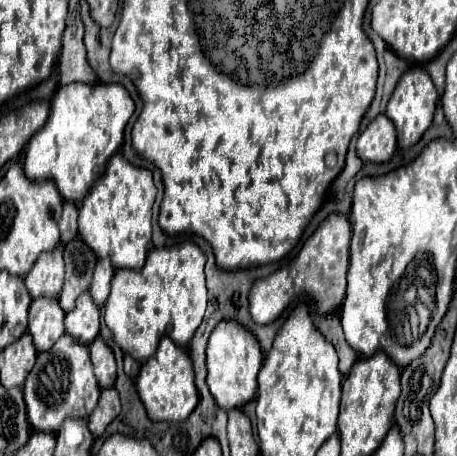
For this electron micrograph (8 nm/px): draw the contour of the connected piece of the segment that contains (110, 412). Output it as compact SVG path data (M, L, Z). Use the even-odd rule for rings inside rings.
M107 387L107 389L101 389L101 397L99 397L99 403L95 407L95 411L89 415L89 427L91 427L91 433L95 437L99 437L105 427L119 415L121 411L121 401L119 401L119 393L115 387Z

